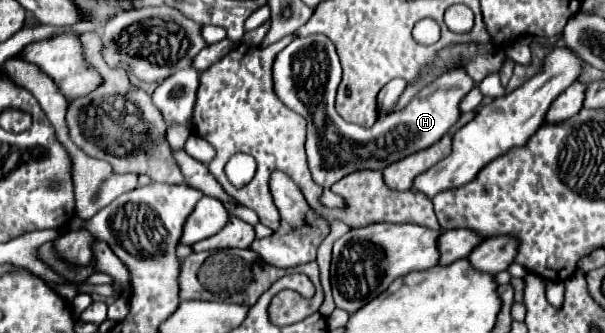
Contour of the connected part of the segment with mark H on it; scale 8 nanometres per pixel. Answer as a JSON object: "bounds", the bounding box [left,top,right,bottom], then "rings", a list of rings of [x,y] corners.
{"bounds":[272,35,474,187],"rings":[[[312,35],[292,41],[276,55],[272,72],[274,91],[280,101],[308,119],[308,165],[314,181],[322,187],[334,185],[352,171],[384,169],[398,159],[418,153],[432,143],[438,143],[458,121],[460,101],[474,87],[474,81],[464,75],[462,69],[448,71],[428,87],[424,87],[424,91],[418,91],[416,99],[412,99],[412,103],[408,103],[404,111],[382,115],[372,129],[364,129],[354,123],[346,123],[334,109],[336,87],[342,79],[342,67],[334,43],[328,37]]]}

